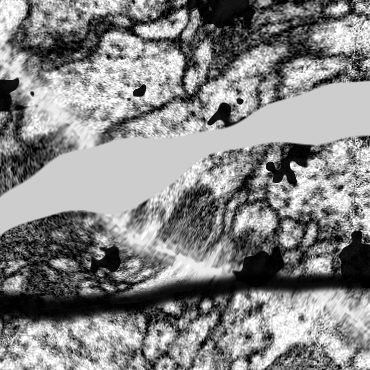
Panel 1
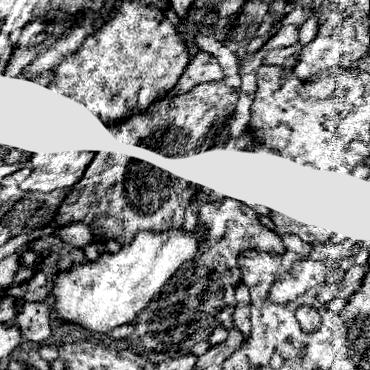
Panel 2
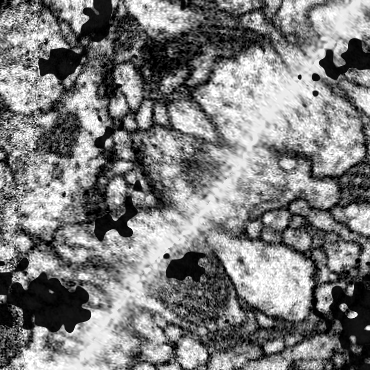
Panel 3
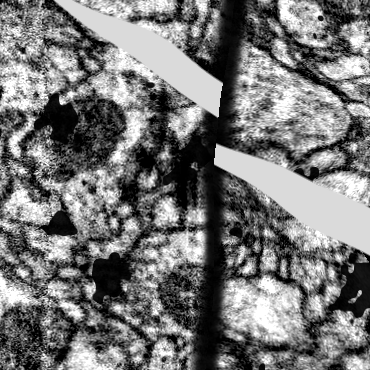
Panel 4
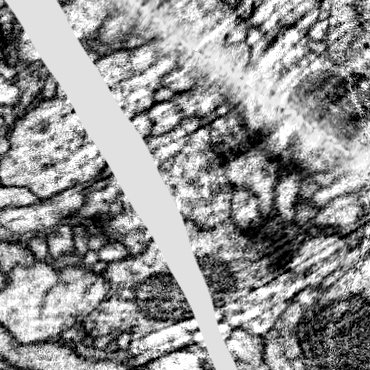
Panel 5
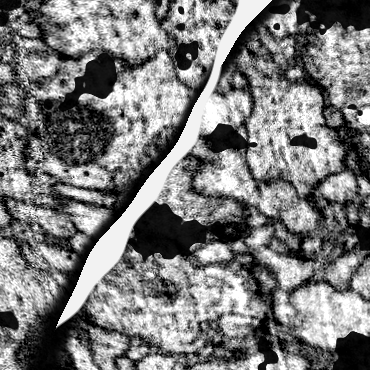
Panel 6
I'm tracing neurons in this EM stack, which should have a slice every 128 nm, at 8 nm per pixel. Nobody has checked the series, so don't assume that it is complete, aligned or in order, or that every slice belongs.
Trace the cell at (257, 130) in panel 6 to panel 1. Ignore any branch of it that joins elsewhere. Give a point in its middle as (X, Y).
(135, 72)

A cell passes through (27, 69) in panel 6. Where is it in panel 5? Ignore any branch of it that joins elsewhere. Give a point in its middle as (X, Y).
(318, 32)

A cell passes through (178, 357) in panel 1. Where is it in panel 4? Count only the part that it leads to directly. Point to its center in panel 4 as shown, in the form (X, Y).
(163, 363)

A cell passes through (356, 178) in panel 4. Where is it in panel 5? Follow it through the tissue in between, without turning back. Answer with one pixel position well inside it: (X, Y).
(45, 215)

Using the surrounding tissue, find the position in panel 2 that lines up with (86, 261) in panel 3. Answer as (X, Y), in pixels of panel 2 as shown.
(271, 266)

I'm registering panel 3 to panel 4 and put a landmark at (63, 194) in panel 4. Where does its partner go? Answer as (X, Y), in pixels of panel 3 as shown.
(37, 182)

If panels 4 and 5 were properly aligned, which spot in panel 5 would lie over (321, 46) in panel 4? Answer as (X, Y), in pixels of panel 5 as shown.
(11, 63)

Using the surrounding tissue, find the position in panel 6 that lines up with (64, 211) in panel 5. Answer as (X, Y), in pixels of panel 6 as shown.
(286, 210)

